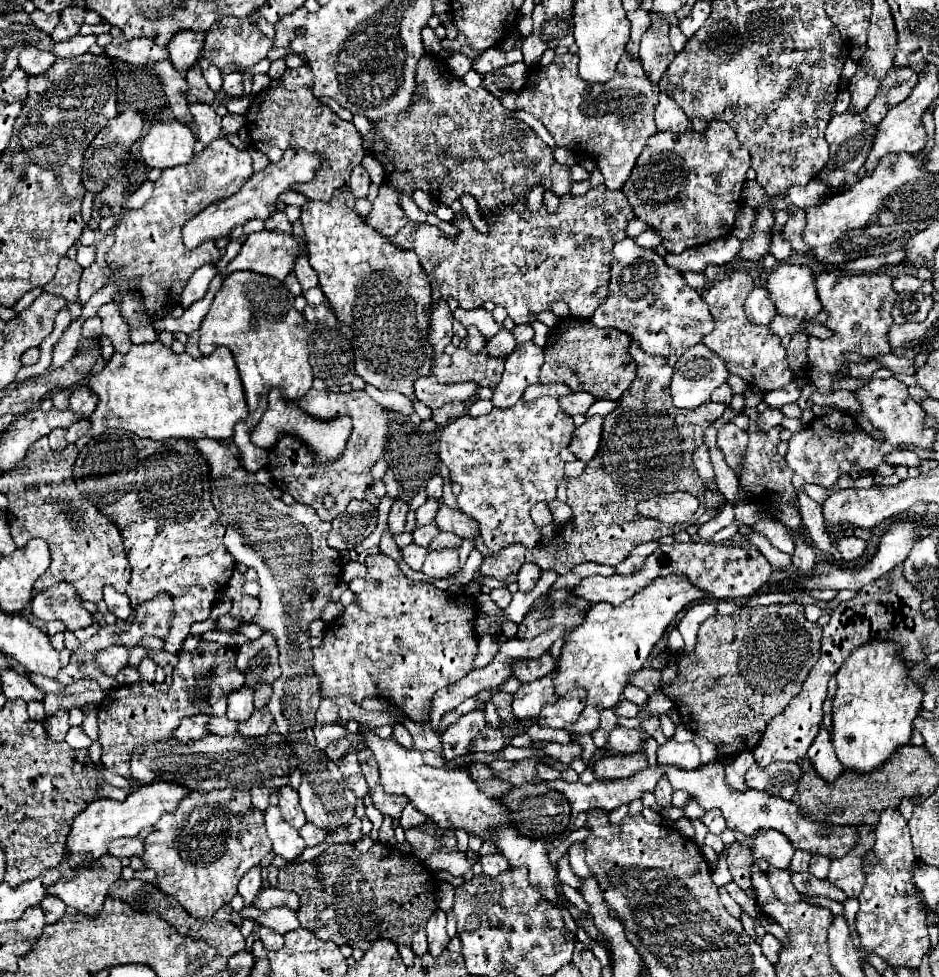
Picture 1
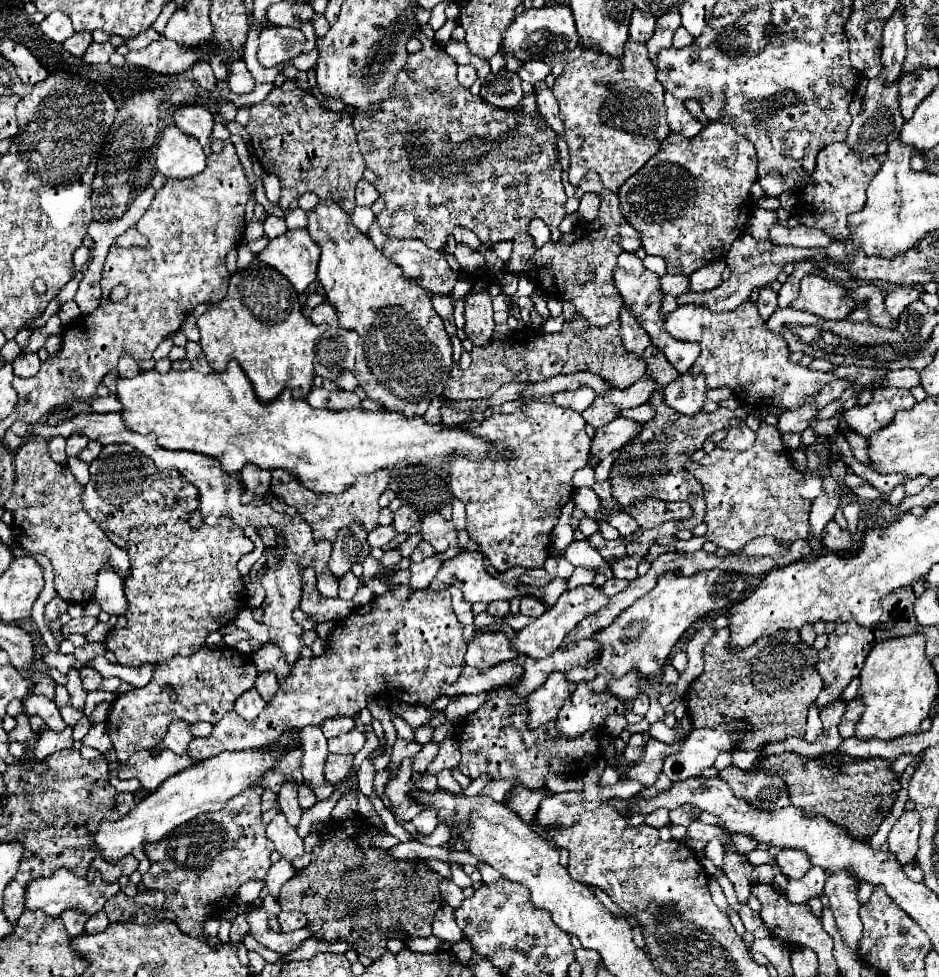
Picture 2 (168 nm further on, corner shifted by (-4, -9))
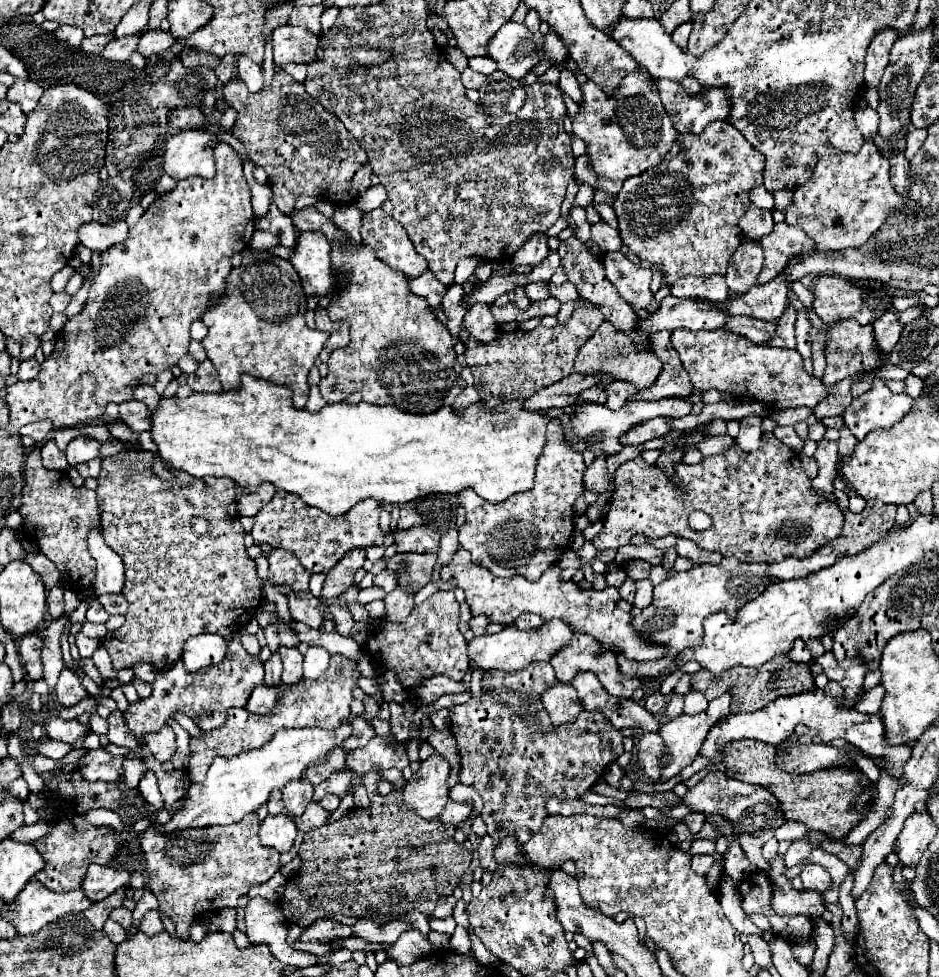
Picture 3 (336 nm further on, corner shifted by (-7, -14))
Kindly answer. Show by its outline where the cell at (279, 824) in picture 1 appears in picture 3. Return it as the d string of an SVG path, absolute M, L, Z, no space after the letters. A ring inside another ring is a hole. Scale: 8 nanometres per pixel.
M287 814L267 816L261 822L259 838L263 846L273 846L277 852L289 852L297 836L297 826Z

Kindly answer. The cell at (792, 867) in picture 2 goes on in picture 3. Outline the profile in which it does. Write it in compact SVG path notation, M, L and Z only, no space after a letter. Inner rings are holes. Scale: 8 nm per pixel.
M803 864L799 878L803 882L803 888L817 890L817 892L825 892L831 884L829 872L819 864Z

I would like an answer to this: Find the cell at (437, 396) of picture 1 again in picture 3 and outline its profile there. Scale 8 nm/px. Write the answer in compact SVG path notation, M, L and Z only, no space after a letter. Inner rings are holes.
M571 374L569 378L543 388L541 392L535 392L529 396L529 400L523 400L523 406L529 410L543 410L543 408L565 408L573 406L575 398L585 390L597 384L597 380L611 382L609 376L587 376L587 374Z

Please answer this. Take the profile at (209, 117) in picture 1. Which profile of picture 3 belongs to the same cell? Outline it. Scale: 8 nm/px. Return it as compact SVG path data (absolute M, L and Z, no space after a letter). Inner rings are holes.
M177 108L177 110L171 110L169 112L169 120L175 128L179 130L187 130L187 128L199 128L203 130L205 128L205 116L199 108Z

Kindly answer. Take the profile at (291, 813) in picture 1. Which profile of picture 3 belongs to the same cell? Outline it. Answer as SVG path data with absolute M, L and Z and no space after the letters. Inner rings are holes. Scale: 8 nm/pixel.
M293 780L283 788L283 802L293 818L299 818L305 812L305 806L311 802L311 798L313 786L305 780Z

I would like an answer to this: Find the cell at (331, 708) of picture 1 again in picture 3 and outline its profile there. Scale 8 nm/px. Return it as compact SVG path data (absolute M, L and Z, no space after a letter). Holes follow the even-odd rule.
M357 716L351 722L351 728L353 728L353 736L349 736L349 740L343 740L341 742L341 748L345 748L345 750L361 748L361 746L365 746L375 736L375 730L365 722L363 716Z

